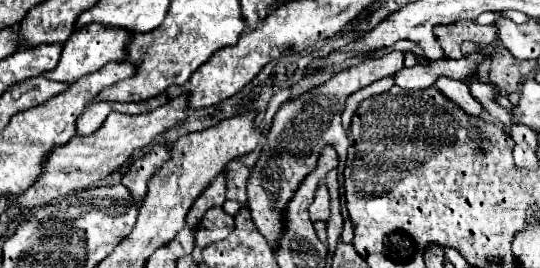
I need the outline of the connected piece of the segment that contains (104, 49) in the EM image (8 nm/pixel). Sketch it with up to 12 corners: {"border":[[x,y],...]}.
{"border":[[80,26],[50,80],[72,84],[128,54],[130,30]]}

